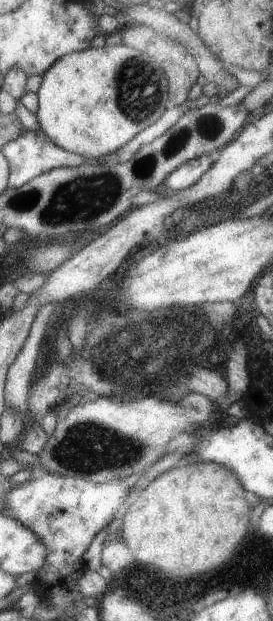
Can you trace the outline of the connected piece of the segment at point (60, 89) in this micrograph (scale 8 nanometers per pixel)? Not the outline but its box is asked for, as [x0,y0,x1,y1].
[36,43,169,162]

